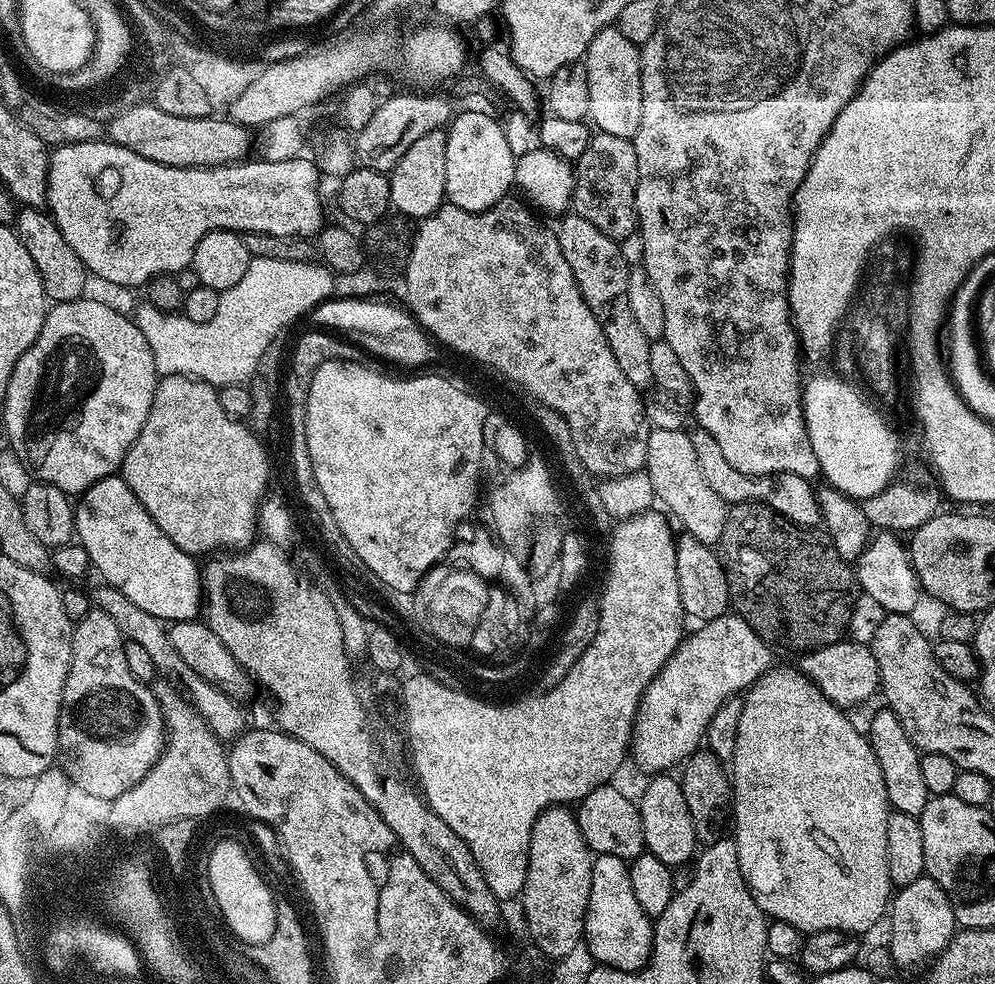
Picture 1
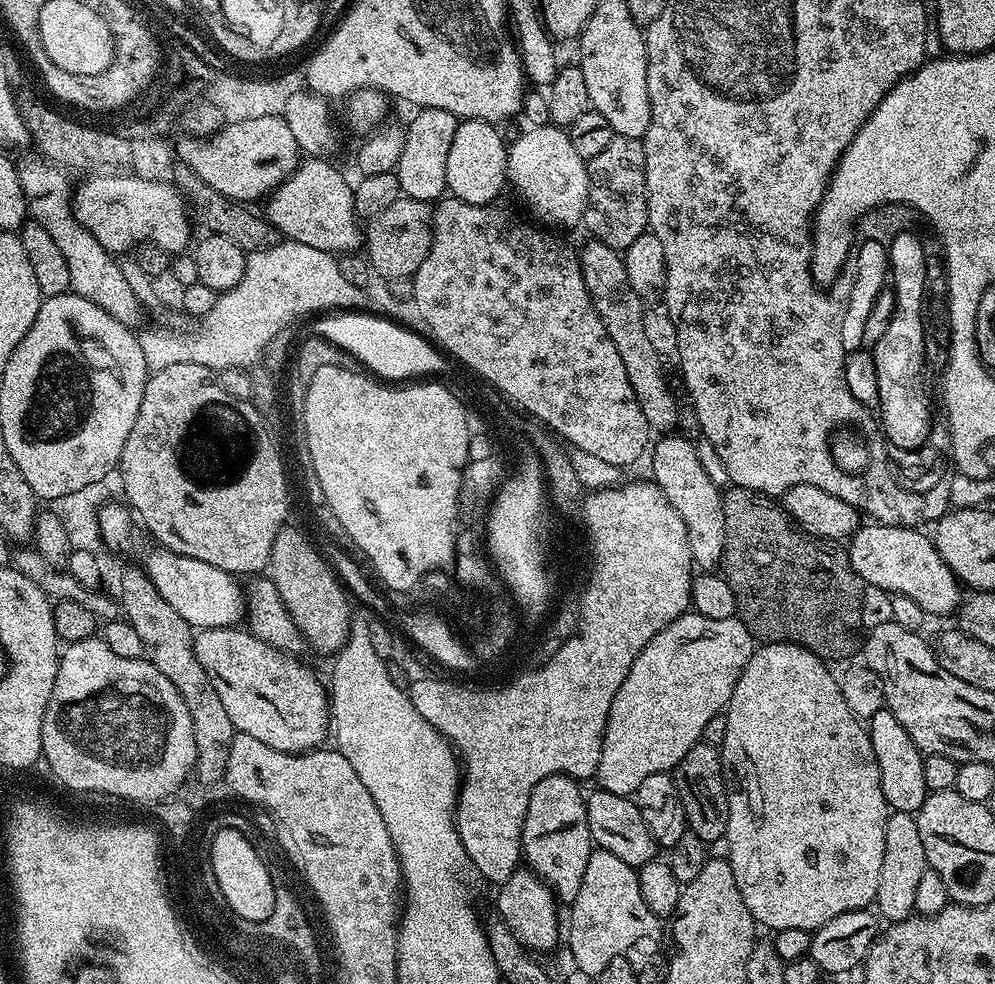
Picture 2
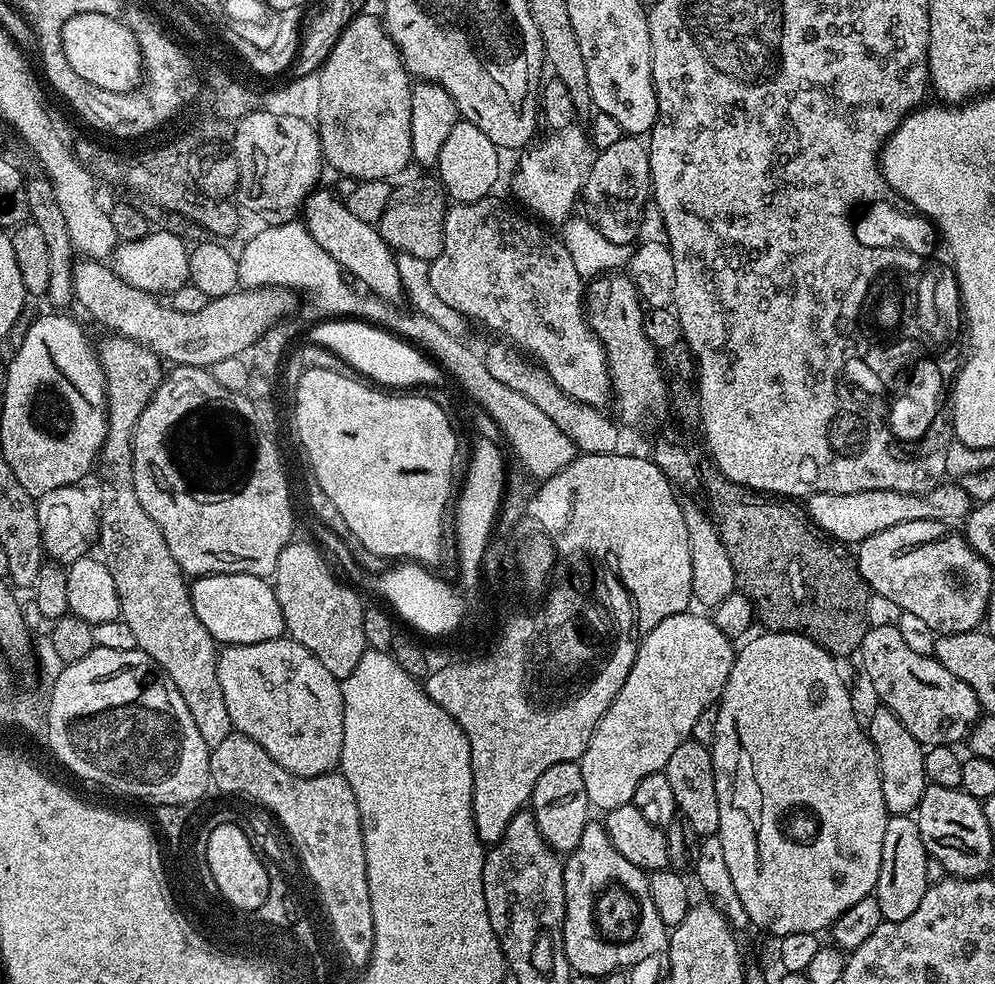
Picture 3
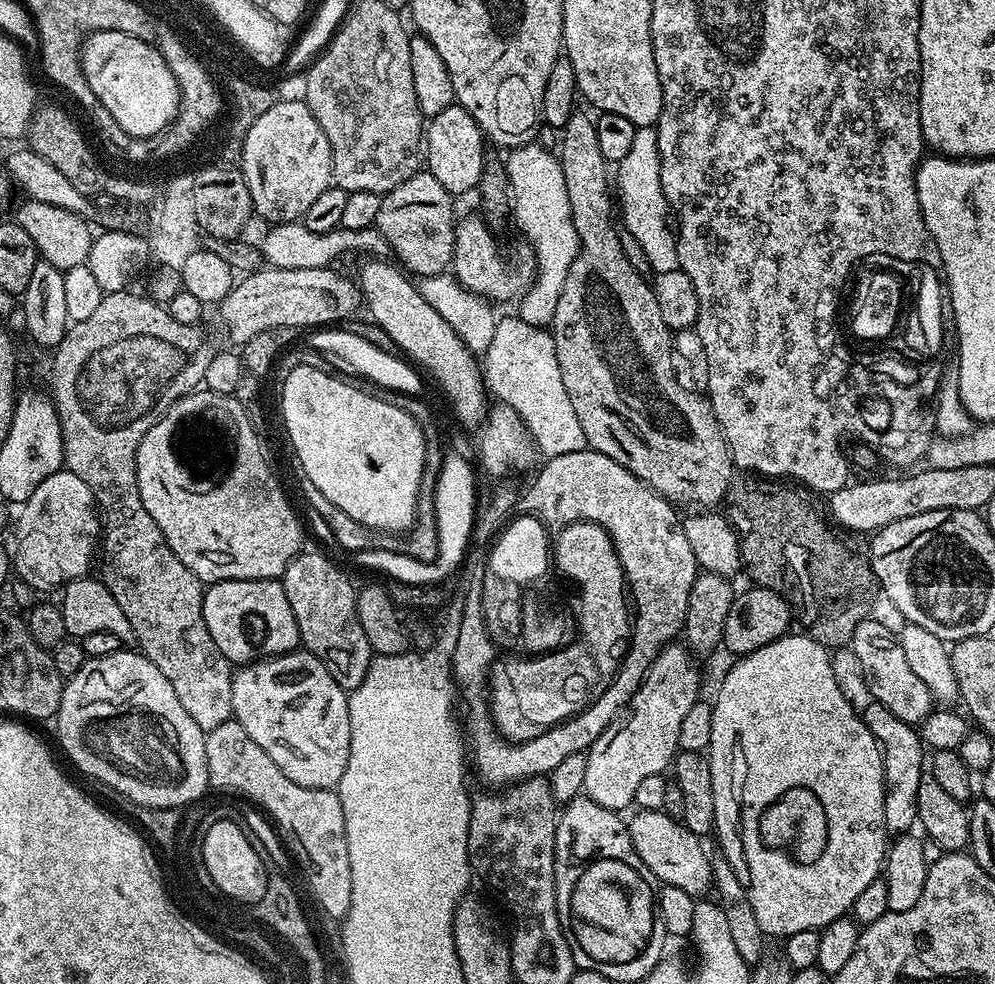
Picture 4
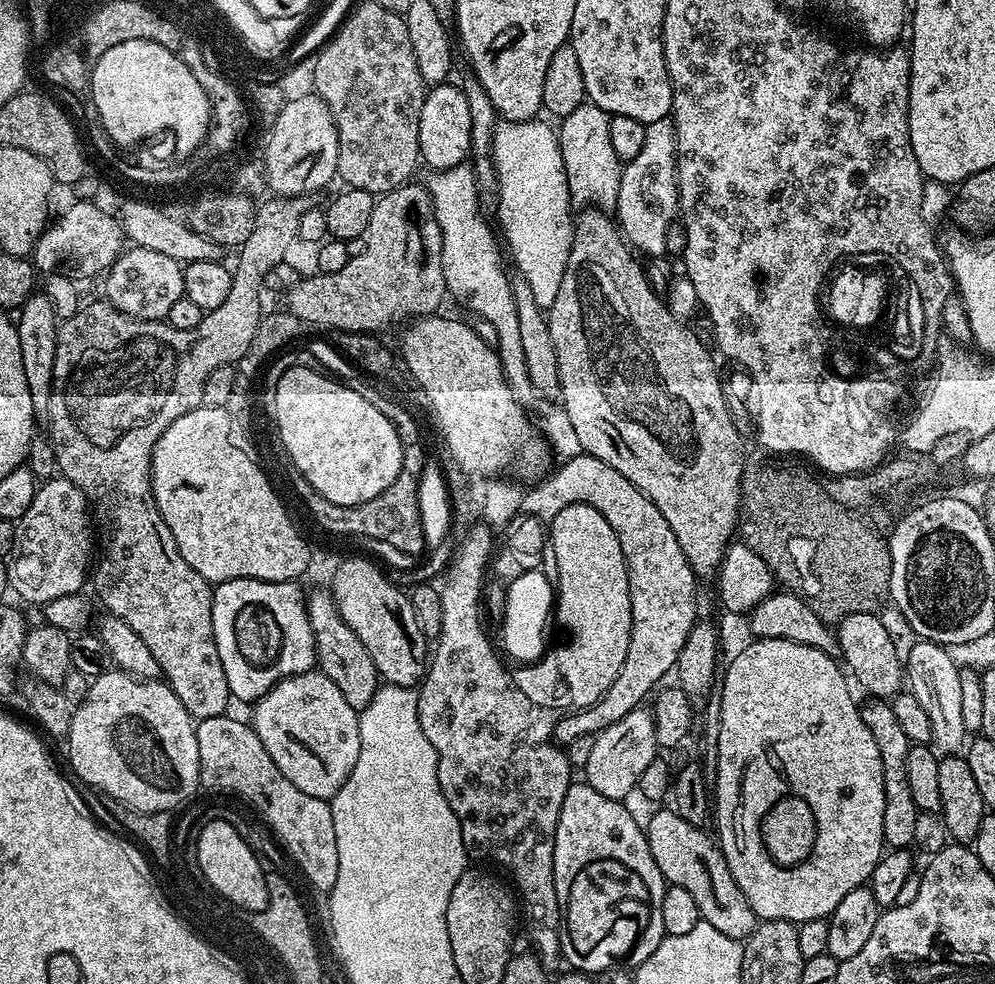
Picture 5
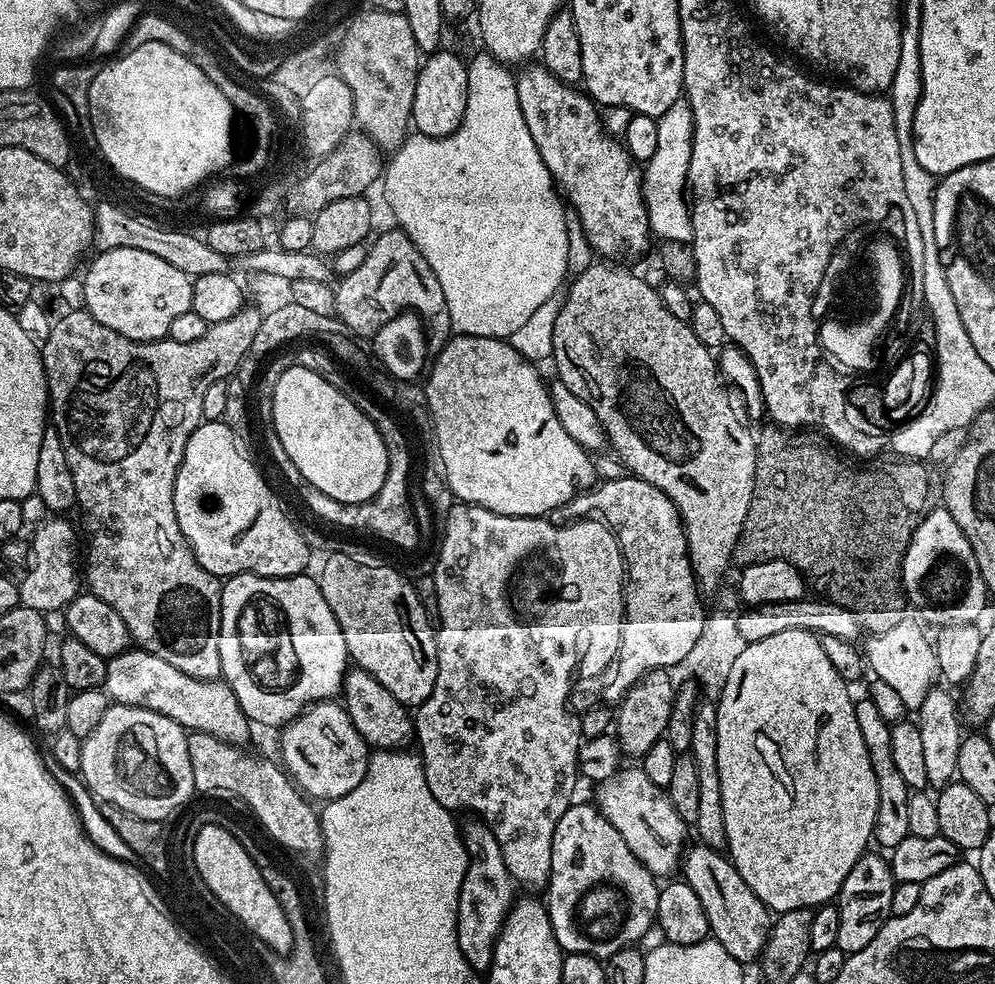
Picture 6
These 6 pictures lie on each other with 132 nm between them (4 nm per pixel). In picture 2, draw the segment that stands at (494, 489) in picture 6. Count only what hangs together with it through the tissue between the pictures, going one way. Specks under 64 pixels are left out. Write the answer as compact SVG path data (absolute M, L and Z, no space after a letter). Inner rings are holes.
M304 158L297 164L296 169L288 175L287 179L275 188L267 197L268 212L266 219L273 228L277 229L281 237L302 242L306 246L314 246L314 250L331 252L333 254L352 254L362 244L362 228L358 223L358 217L354 210L354 198L352 197L353 185L324 158Z

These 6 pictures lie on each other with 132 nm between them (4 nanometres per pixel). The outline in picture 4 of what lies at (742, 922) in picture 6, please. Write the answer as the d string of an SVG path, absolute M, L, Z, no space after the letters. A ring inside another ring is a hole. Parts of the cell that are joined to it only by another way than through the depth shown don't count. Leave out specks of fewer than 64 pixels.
M640 810L635 814L633 820L627 821L630 842L634 842L634 850L638 850L638 858L646 862L650 874L654 874L661 885L678 886L678 890L686 890L686 894L703 897L707 893L704 891L713 887L710 852L704 849L705 841L664 811Z

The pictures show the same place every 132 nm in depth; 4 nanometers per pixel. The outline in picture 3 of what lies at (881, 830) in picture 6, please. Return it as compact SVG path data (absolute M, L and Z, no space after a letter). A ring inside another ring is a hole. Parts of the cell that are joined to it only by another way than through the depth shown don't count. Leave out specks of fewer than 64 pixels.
M880 706L877 709L877 712L866 720L866 731L878 758L882 778L882 798L886 798L886 810L889 814L906 816L915 813L922 802L924 789L929 785L924 773L926 748L916 741L914 734L910 734L906 726L902 726L900 719L889 708Z

